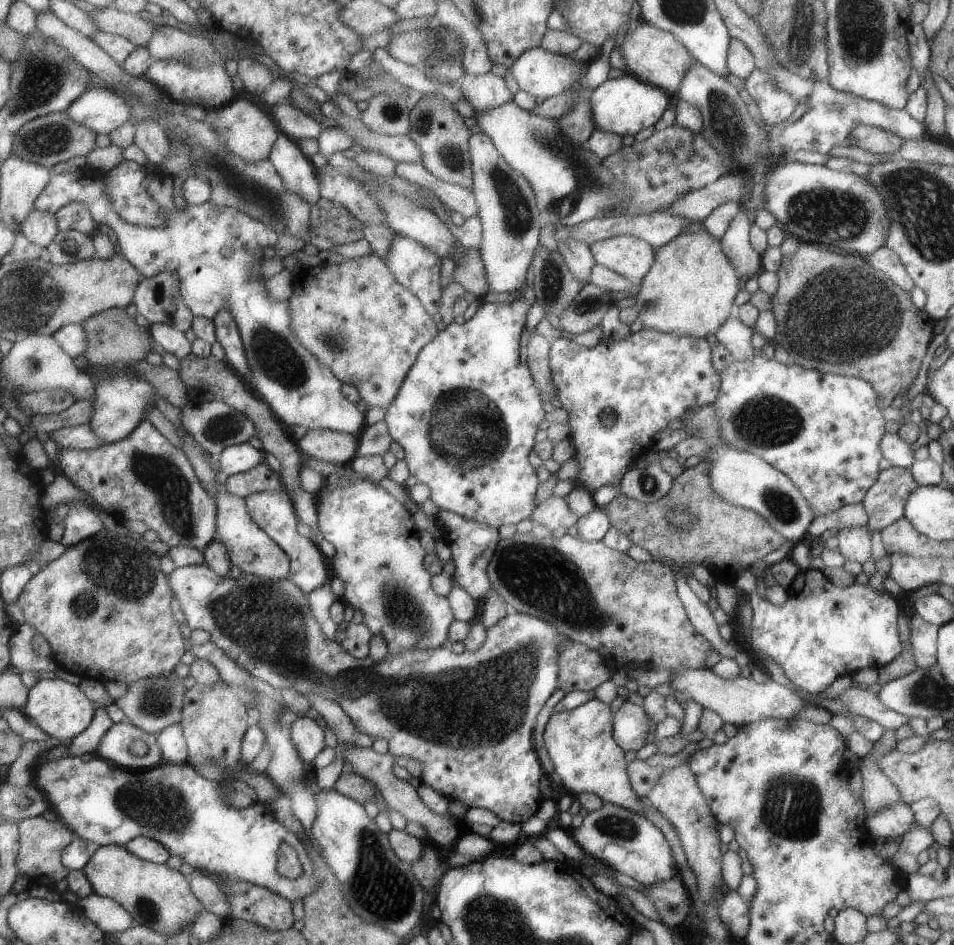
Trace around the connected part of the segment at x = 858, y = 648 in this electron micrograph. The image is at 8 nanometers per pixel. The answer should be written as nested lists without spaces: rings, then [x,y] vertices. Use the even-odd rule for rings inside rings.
[[[809,568],[800,570],[795,575],[793,582],[790,582],[790,587],[787,589],[787,602],[785,602],[783,606],[778,607],[759,597],[755,591],[755,578],[756,576],[751,573],[750,569],[741,569],[738,571],[738,575],[735,578],[730,579],[730,583],[735,585],[741,594],[745,594],[748,599],[748,604],[752,610],[751,636],[744,636],[747,639],[747,642],[750,643],[750,647],[753,650],[753,657],[755,658],[757,665],[760,665],[761,667],[763,666],[760,656],[766,656],[772,659],[779,664],[785,676],[792,682],[792,684],[797,686],[797,688],[817,695],[819,692],[823,692],[826,688],[828,688],[838,676],[851,676],[855,671],[867,667],[878,669],[880,666],[890,663],[891,659],[894,659],[902,651],[902,644],[899,642],[899,637],[897,637],[897,618],[899,618],[900,612],[897,610],[897,604],[895,603],[893,595],[888,592],[881,591],[877,594],[877,592],[873,592],[873,590],[871,590],[868,584],[860,585],[857,583],[853,583],[845,588],[839,588],[829,581],[821,571]]]

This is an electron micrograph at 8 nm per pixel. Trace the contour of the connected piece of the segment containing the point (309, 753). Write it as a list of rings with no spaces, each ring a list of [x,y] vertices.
[[[299,717],[291,725],[292,741],[301,758],[309,764],[327,747],[325,729],[315,719]]]

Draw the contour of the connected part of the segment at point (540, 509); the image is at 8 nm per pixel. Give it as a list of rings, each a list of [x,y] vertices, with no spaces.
[[[551,495],[535,506],[529,520],[535,525],[547,527],[552,531],[556,528],[567,529],[569,526],[573,526],[577,518],[569,510],[564,497],[560,498]]]

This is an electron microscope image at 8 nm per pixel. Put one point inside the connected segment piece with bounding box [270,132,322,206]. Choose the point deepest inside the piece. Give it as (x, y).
(299, 173)

